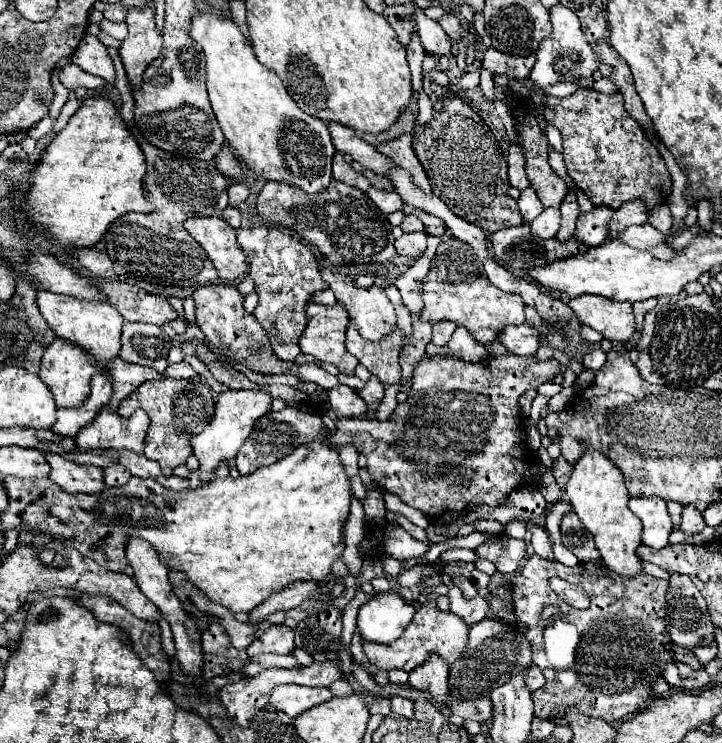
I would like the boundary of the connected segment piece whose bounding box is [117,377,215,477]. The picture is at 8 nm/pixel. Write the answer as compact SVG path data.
M159 379L159 381L147 381L137 391L133 391L129 397L125 397L119 405L121 417L131 417L133 411L143 409L151 417L151 425L145 437L145 457L153 459L161 465L161 471L165 477L171 477L173 469L187 461L187 457L193 453L191 449L191 437L195 433L201 433L213 413L215 403L211 397L211 387L207 383L201 383L197 379Z

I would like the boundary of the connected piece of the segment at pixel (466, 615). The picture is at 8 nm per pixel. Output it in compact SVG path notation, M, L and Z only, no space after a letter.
M449 585L449 593L447 593L451 607L449 611L455 613L457 617L461 617L467 625L475 625L481 619L487 617L487 599L485 595L477 595L475 599L463 599L461 591L455 585Z

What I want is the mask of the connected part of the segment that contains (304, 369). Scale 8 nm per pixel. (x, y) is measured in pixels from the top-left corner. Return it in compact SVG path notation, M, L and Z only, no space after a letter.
M205 285L193 291L193 301L195 301L195 317L197 317L197 325L201 327L201 331L205 333L207 341L217 347L227 359L231 361L239 361L243 365L247 365L249 369L253 369L255 373L295 373L305 381L313 381L323 389L333 389L339 385L339 379L335 375L329 375L327 371L323 371L317 363L309 363L309 365L297 365L297 363L287 363L287 361L279 361L273 357L269 345L267 345L267 335L263 333L263 327L255 321L253 315L243 311L243 297L237 291L235 285Z

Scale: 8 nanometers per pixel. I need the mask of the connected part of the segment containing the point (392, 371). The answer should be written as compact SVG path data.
M349 325L345 347L351 355L359 359L361 365L367 367L369 373L377 375L383 385L393 385L401 381L401 365L399 365L401 341L403 333L397 327L395 333L391 333L391 337L385 337L379 343L371 343L363 341L363 337L355 333L355 327Z

